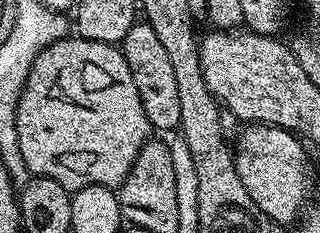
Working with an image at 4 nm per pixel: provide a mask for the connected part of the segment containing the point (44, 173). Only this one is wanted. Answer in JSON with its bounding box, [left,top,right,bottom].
[16,36,150,192]

